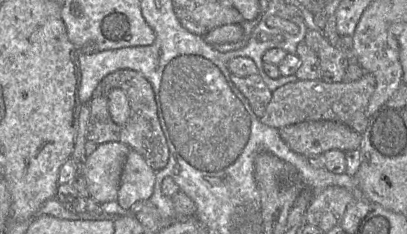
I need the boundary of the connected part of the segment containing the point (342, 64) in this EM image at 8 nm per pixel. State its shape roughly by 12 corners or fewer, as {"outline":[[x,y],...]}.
{"outline":[[309,28],[303,42],[319,58],[320,79],[342,82],[352,60]]}

